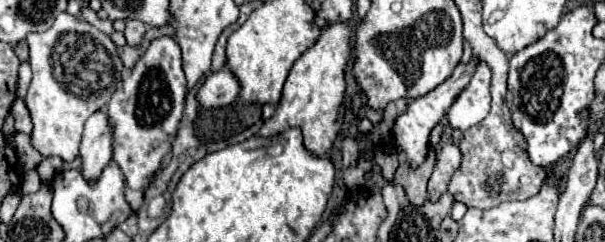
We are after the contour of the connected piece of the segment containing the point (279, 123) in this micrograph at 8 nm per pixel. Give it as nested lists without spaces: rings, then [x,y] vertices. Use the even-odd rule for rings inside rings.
[[[347,21],[329,25],[317,39],[317,43],[295,61],[285,81],[283,97],[277,113],[271,119],[267,119],[259,129],[261,137],[277,135],[281,131],[287,131],[289,127],[301,127],[305,147],[319,157],[327,155],[327,151],[331,149],[333,141],[341,131],[339,109],[345,101],[345,91],[347,91],[345,67],[351,57],[351,35],[353,29]]]

